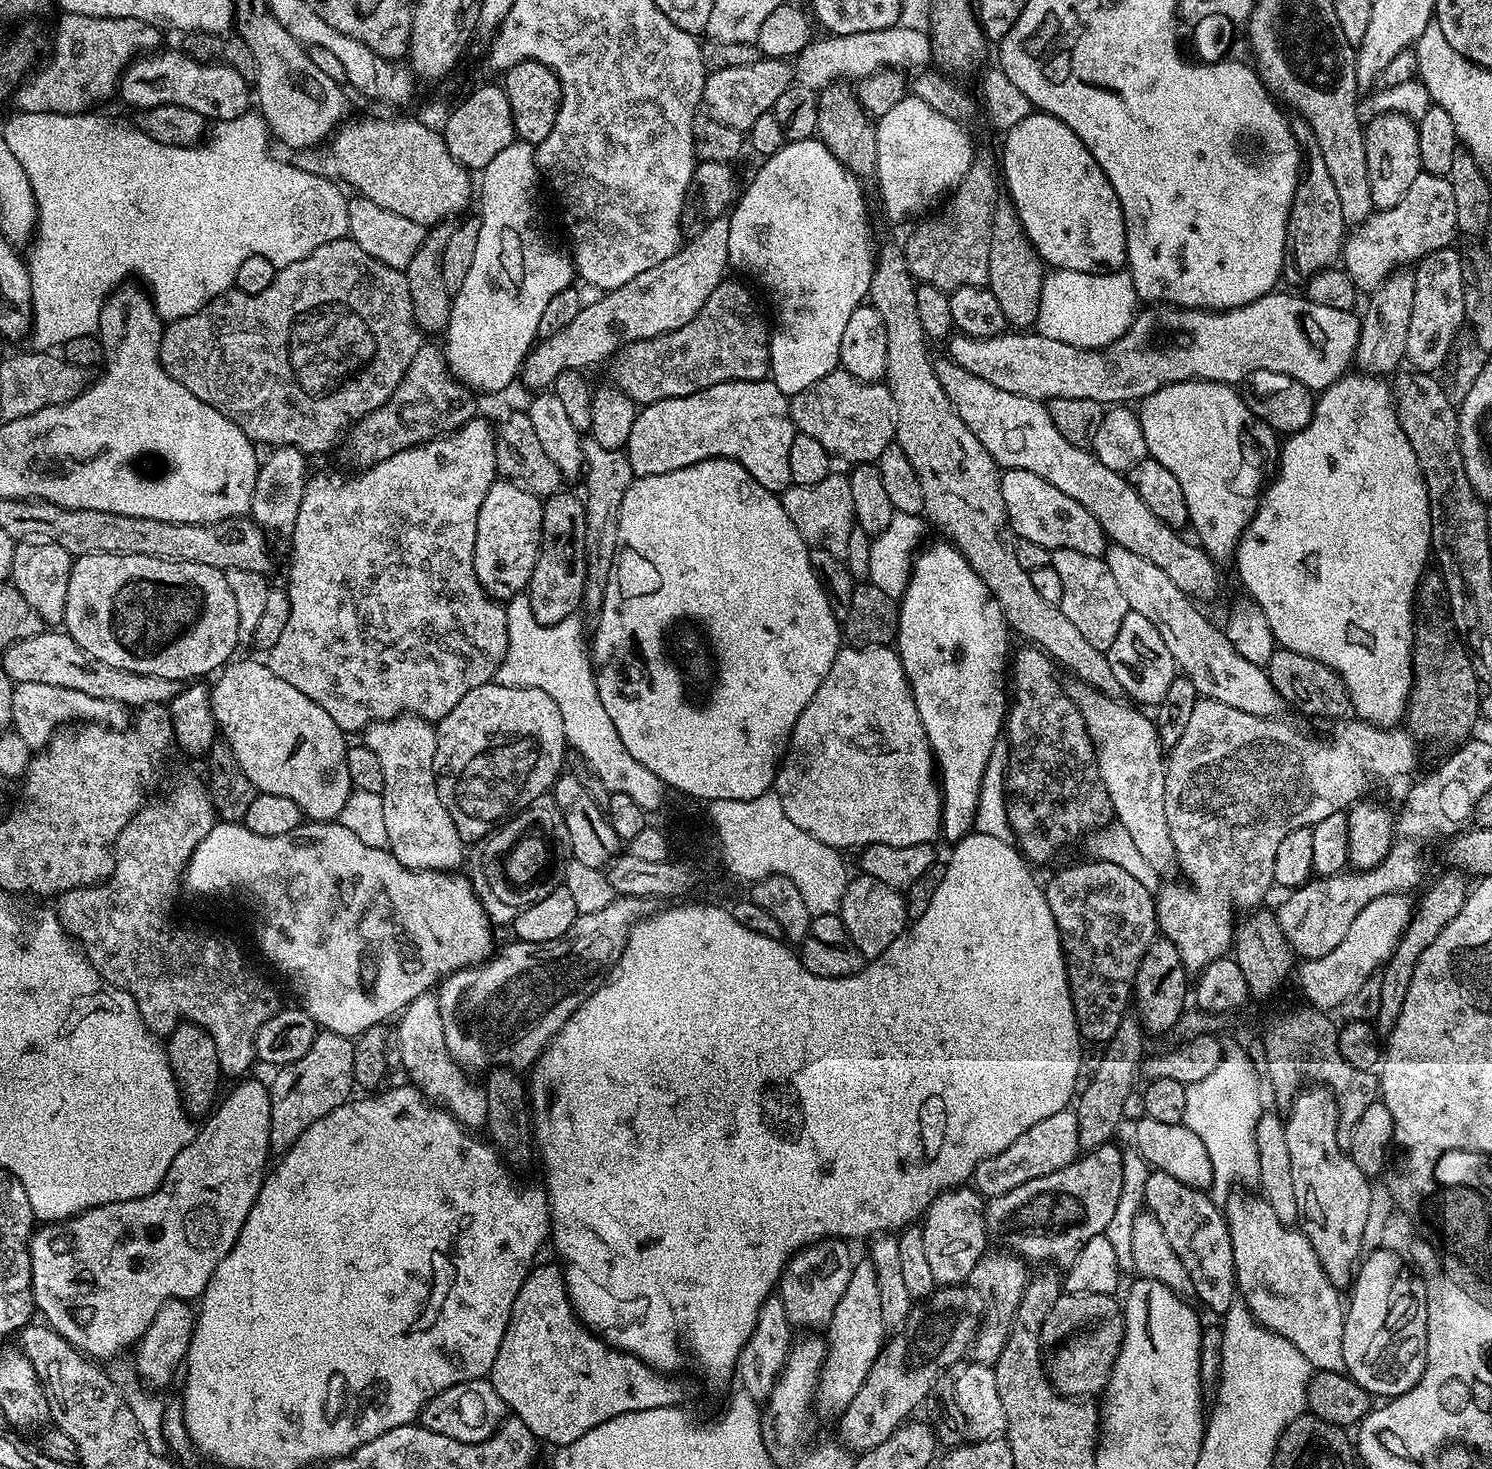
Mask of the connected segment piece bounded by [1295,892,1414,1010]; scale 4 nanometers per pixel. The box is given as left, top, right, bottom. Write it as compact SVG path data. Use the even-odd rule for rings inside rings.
M1391 892L1374 898L1358 910L1358 918L1350 925L1350 931L1342 937L1342 942L1322 958L1304 960L1295 973L1300 983L1300 992L1311 1007L1321 1010L1339 1009L1372 975L1379 973L1395 952L1399 940L1411 922L1414 904L1403 892Z

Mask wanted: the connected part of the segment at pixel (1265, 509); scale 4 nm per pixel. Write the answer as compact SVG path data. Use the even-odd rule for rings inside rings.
M1345 374L1340 379L1335 380L1329 388L1324 389L1319 393L1316 401L1316 409L1314 414L1310 418L1310 422L1302 430L1291 433L1287 437L1288 440L1283 441L1282 447L1278 452L1278 463L1274 468L1274 479L1265 487L1261 498L1260 507L1257 508L1254 518L1248 524L1248 528L1242 534L1240 539L1240 545L1236 547L1236 554L1234 557L1234 565L1236 564L1236 572L1240 575L1240 580L1244 583L1244 588L1247 595L1260 607L1262 614L1266 614L1266 622L1270 622L1270 630L1272 631L1272 637L1276 639L1277 645L1281 648L1289 648L1294 650L1298 654L1306 654L1310 658L1314 658L1318 662L1322 662L1327 668L1333 668L1335 672L1340 675L1340 681L1346 686L1348 691L1348 703L1351 711L1355 713L1361 720L1366 720L1370 724L1376 725L1378 728L1391 728L1399 725L1401 721L1405 719L1406 709L1408 707L1408 695L1412 689L1412 625L1414 623L1414 601L1416 599L1416 587L1420 584L1420 578L1426 571L1426 565L1429 563L1430 553L1432 550L1432 535L1430 534L1430 502L1428 501L1428 495L1426 494L1426 482L1424 481L1424 474L1422 471L1422 460L1419 460L1418 450L1410 442L1410 438L1406 438L1406 434L1402 430L1402 426L1398 422L1396 417L1396 409L1394 407L1394 392L1390 387L1387 379L1378 376L1369 376L1367 374Z

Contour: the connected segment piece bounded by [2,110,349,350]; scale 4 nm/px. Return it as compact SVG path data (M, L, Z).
M249 110L233 120L213 123L210 128L211 135L190 148L162 146L162 142L154 142L154 138L146 138L146 134L139 132L135 126L128 125L127 128L124 124L115 124L104 116L96 116L97 114L71 116L49 112L17 111L15 115L5 122L2 135L6 138L6 146L10 146L10 154L14 154L18 162L22 162L22 170L26 170L26 178L30 178L30 186L34 190L36 199L36 231L30 244L32 253L26 256L26 263L32 287L30 340L36 343L33 345L37 349L52 350L70 342L70 338L93 335L100 325L99 316L105 300L125 283L124 279L127 276L132 276L135 272L148 283L147 291L161 320L171 322L194 314L202 306L221 296L223 292L229 291L236 283L238 266L242 266L246 258L261 256L273 262L300 260L300 248L309 248L313 252L318 250L316 240L321 240L325 244L343 240L348 236L349 197L344 196L345 189L329 177L299 171L295 163L288 161L287 164L284 158L276 159L276 184L268 184L268 208L276 208L276 216L268 216L268 224L244 224L244 216L260 216L260 152L252 152L252 146L270 146L268 123L259 111Z

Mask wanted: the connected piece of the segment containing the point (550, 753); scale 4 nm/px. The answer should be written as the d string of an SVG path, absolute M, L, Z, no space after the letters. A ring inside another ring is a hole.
M495 682L474 686L462 702L435 725L436 749L434 774L438 798L450 810L454 826L465 841L476 842L490 836L509 817L528 808L540 795L547 793L562 775L566 741L562 730L562 714L554 706L554 698L537 688L515 688Z

